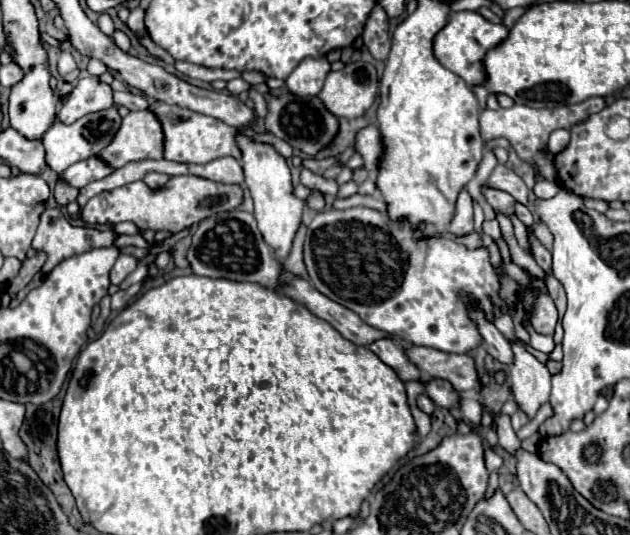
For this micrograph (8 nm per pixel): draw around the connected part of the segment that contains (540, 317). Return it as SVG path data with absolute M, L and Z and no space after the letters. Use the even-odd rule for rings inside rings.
M535 288L535 292L537 292L537 300L535 300L535 312L533 312L533 318L531 318L531 326L535 328L537 334L553 336L557 320L559 320L557 308L547 294L539 292L539 288Z

